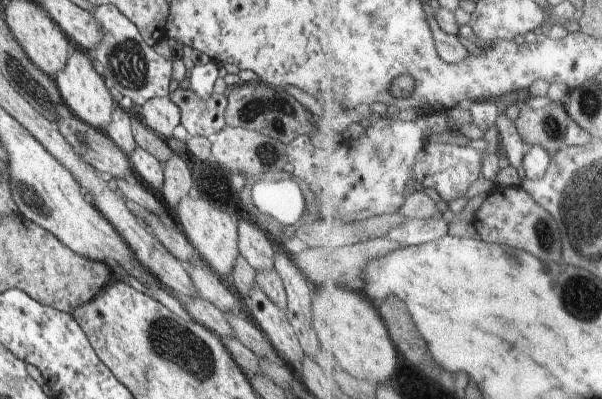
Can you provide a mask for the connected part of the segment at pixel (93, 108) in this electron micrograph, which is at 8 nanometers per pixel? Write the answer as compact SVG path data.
M73 45L69 51L64 70L60 70L54 80L62 100L64 100L65 105L72 114L92 126L92 128L104 132L106 124L112 122L112 110L114 110L114 106L117 104L117 99L111 95L102 76L98 74L97 70L94 70L94 64L88 58L85 50Z

